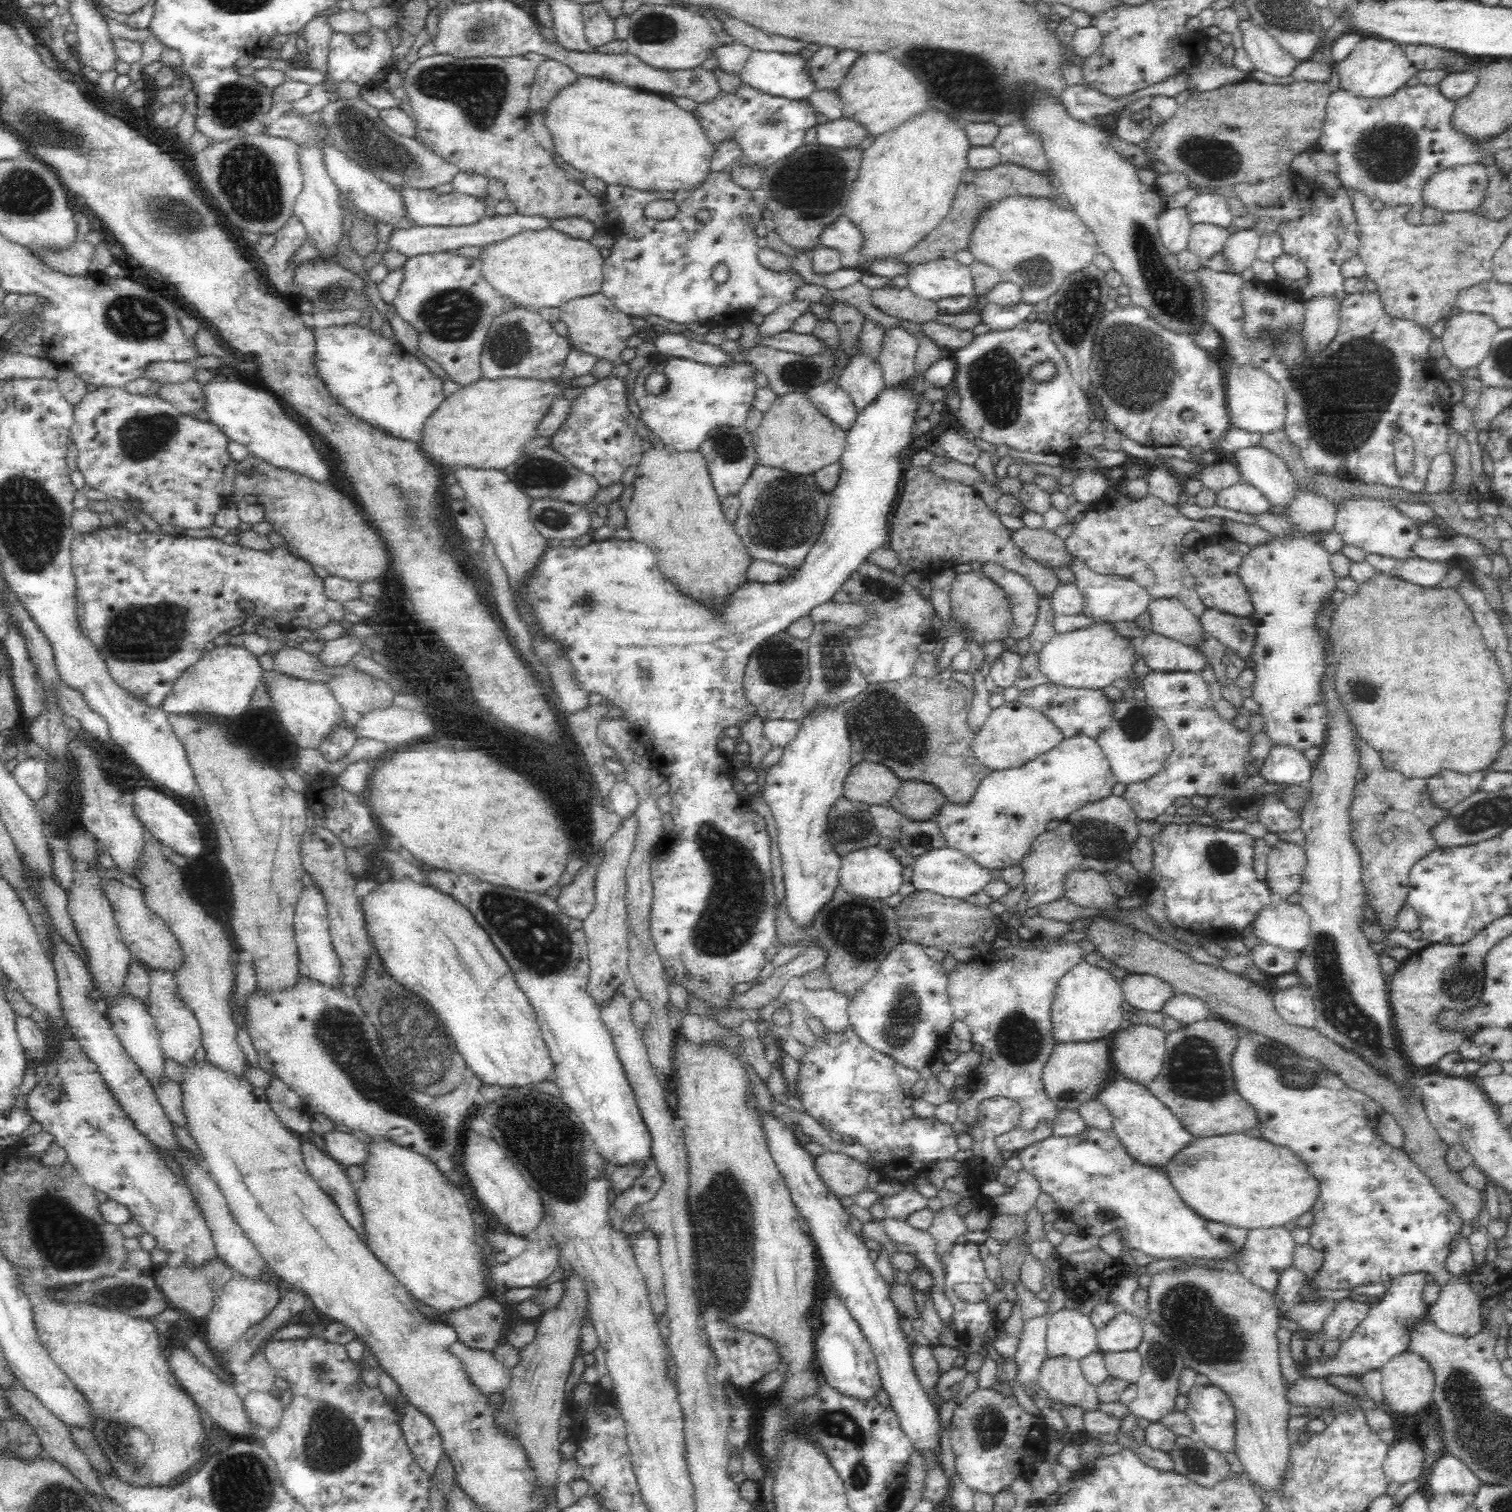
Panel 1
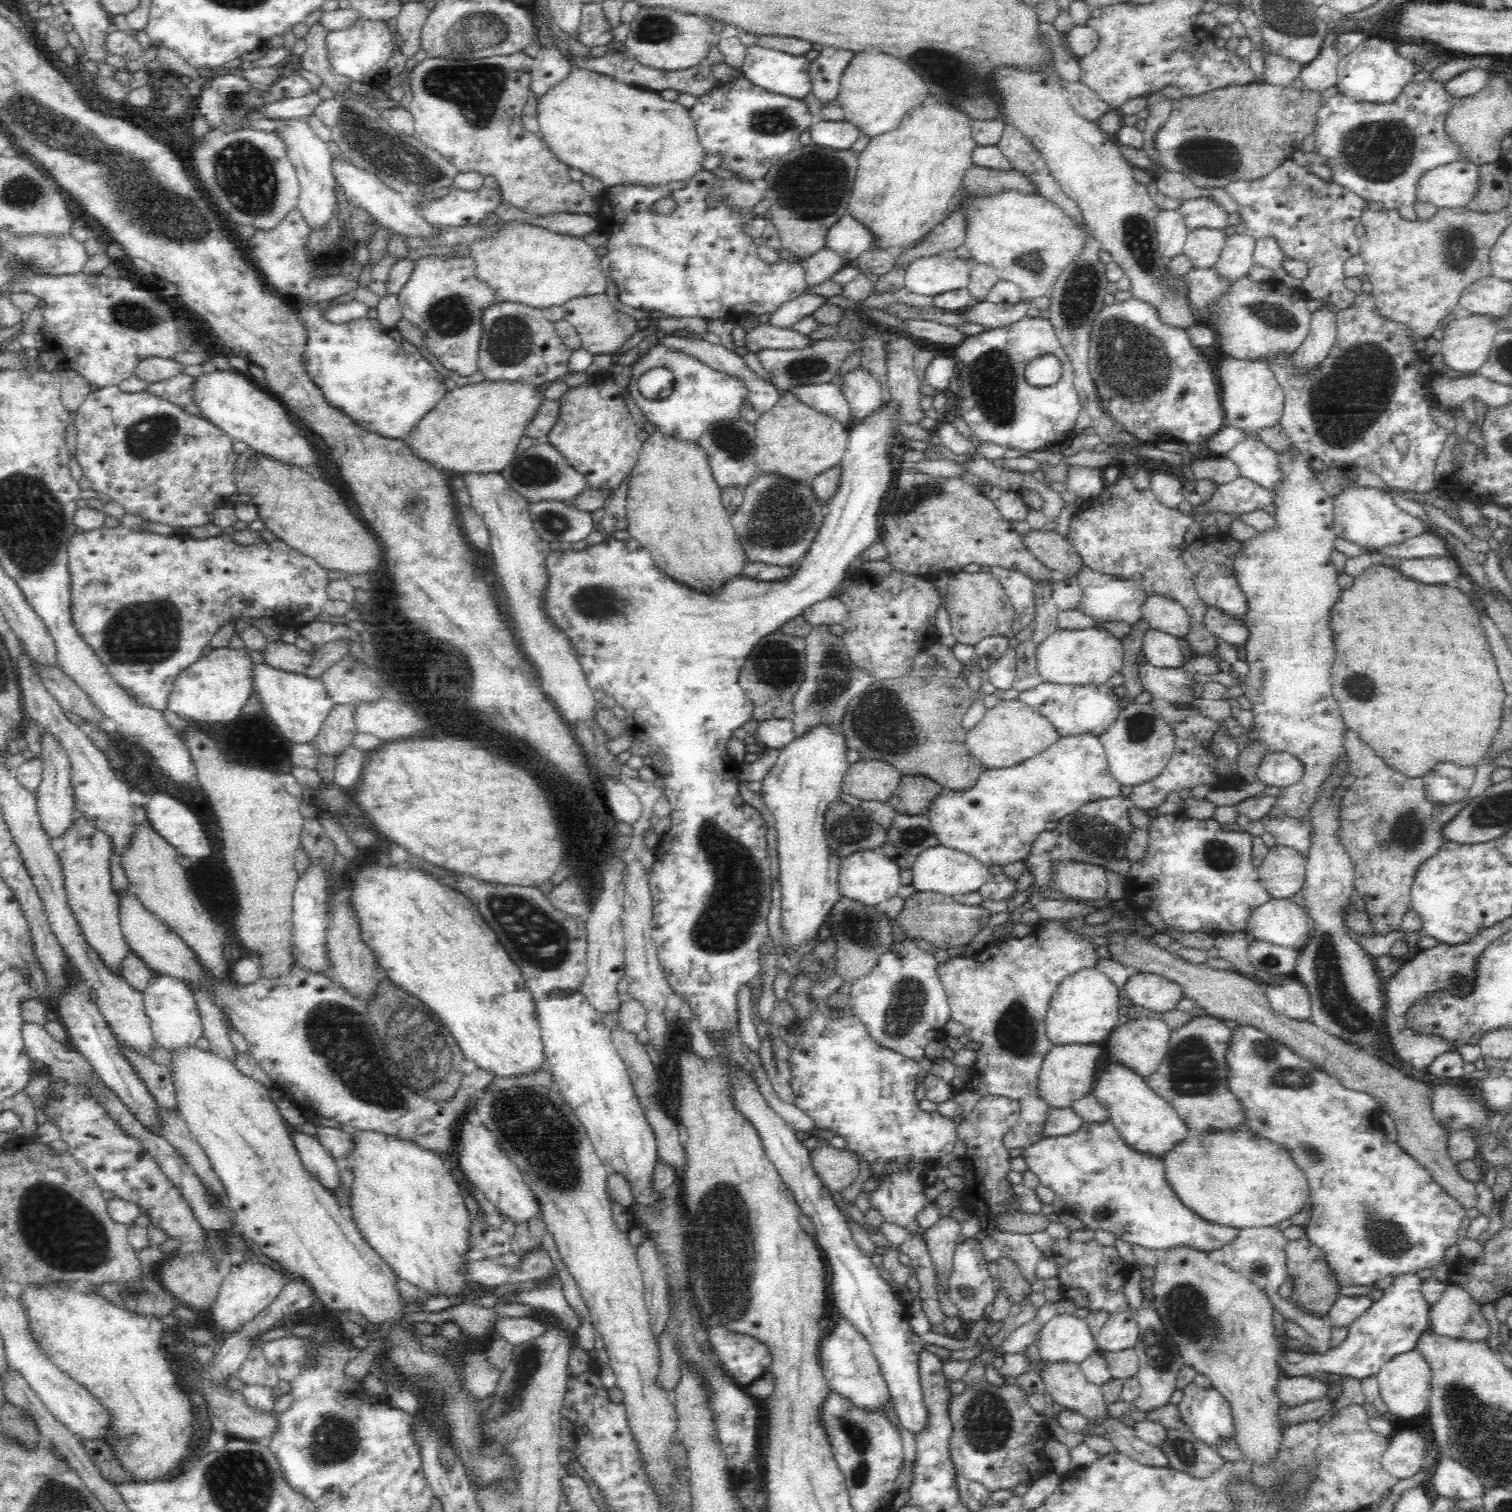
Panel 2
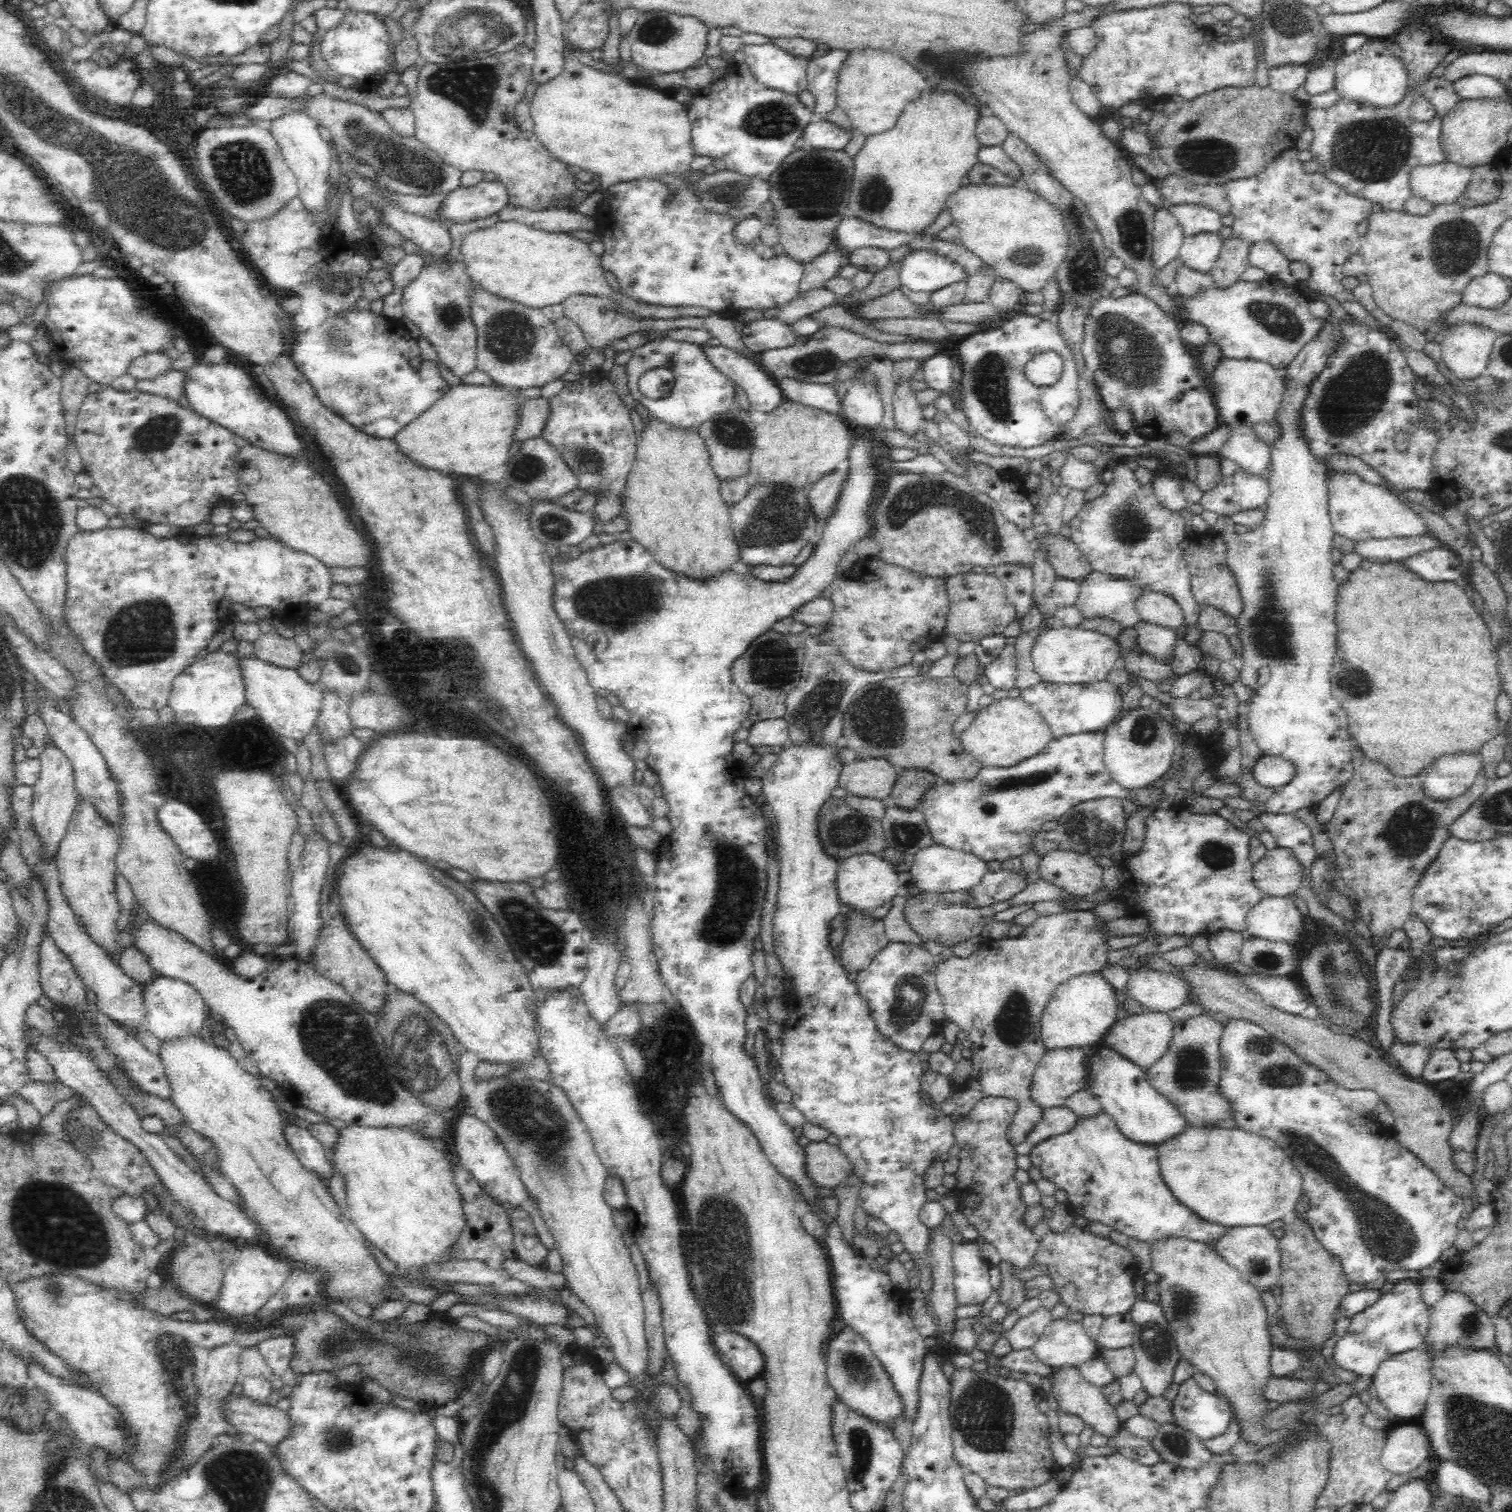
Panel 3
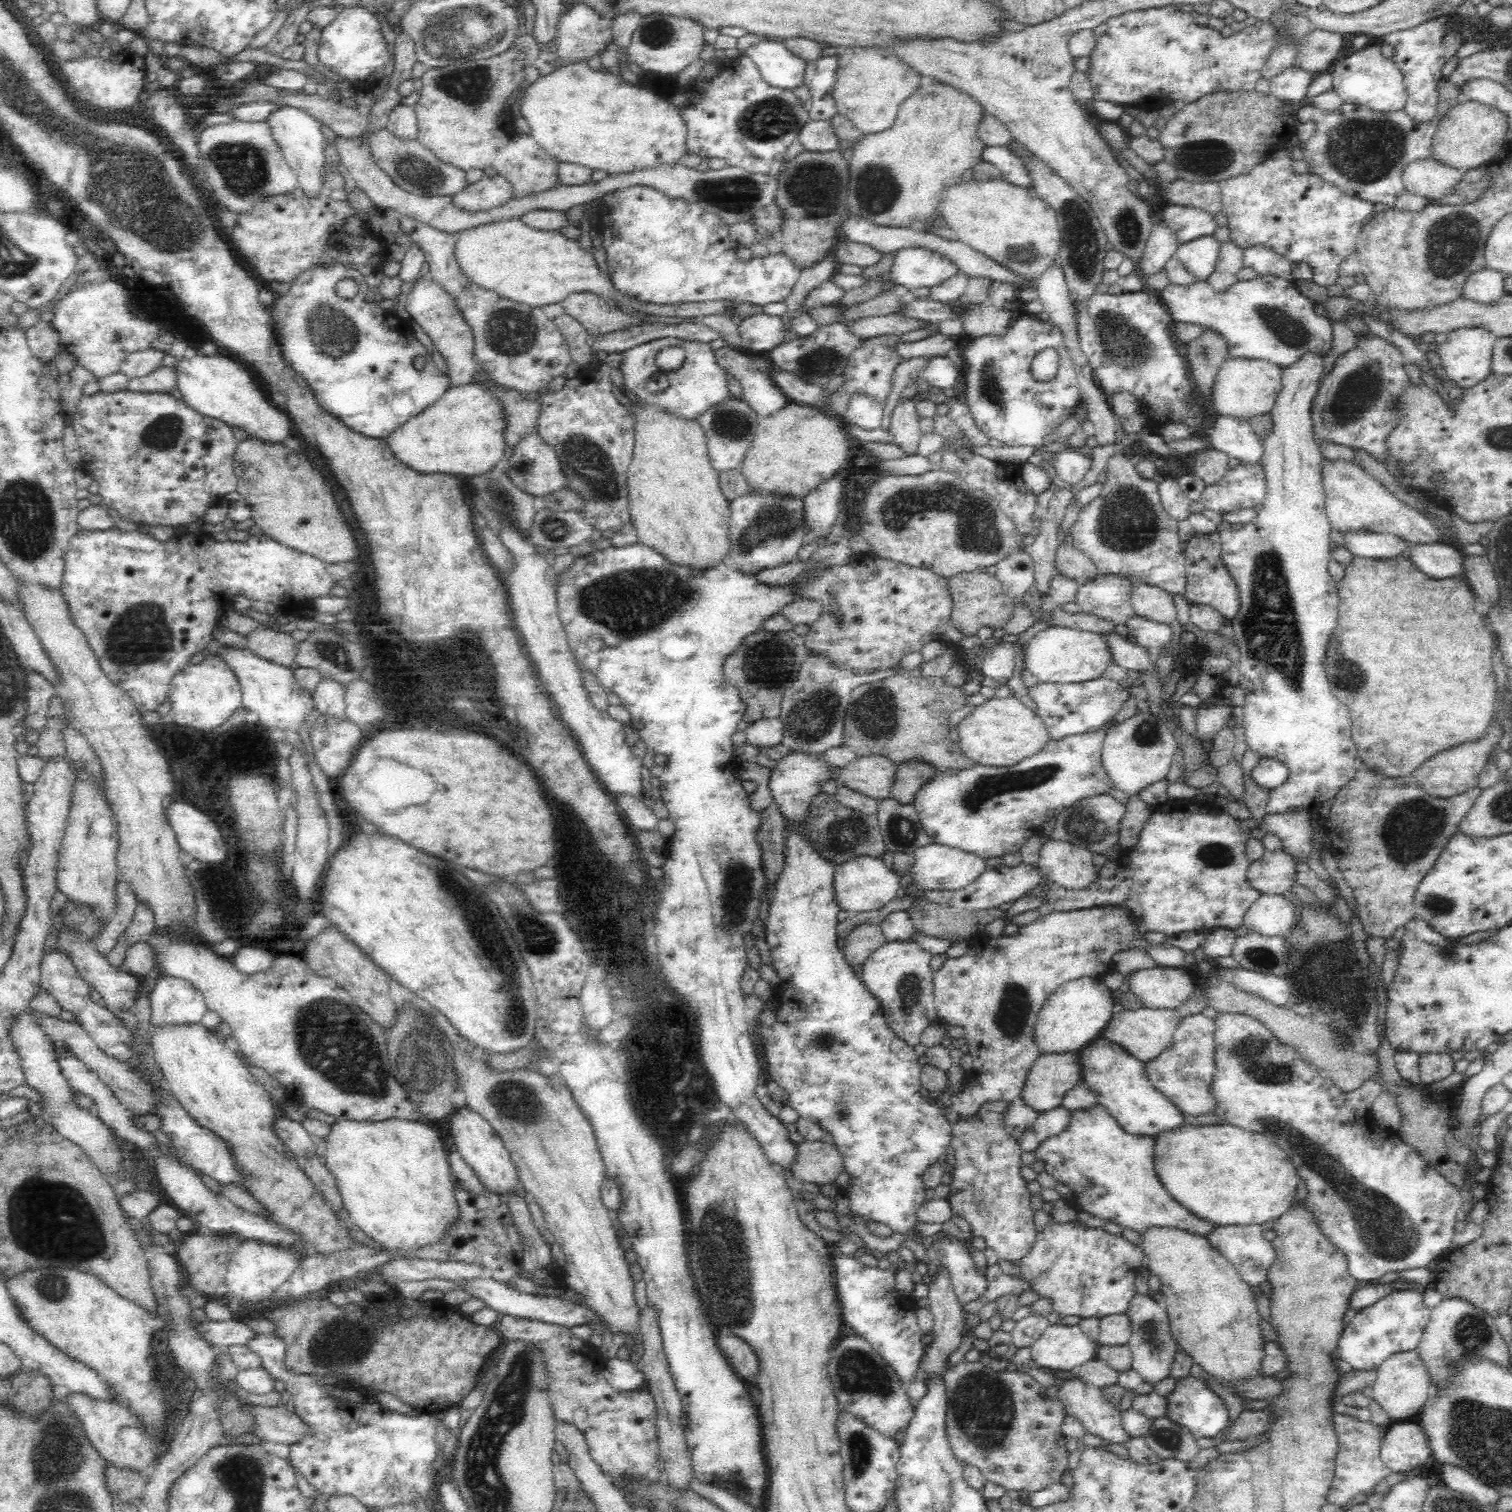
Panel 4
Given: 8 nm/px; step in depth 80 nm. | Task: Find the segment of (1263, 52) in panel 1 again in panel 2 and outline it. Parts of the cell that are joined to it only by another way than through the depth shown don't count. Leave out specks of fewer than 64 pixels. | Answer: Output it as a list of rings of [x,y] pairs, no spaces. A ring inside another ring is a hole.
[[[1268,49],[1264,51],[1264,75],[1266,82],[1280,88],[1291,88],[1292,84],[1300,79],[1303,64],[1283,56],[1270,55]]]

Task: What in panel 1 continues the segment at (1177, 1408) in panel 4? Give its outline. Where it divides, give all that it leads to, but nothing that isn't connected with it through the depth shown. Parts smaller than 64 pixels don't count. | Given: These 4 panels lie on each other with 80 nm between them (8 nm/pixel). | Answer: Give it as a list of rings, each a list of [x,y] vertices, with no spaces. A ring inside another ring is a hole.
[[[1211,1383],[1208,1385],[1195,1384],[1185,1396],[1188,1397],[1188,1404],[1184,1408],[1184,1414],[1192,1421],[1194,1436],[1222,1455],[1234,1451],[1236,1418],[1234,1407],[1228,1397]]]

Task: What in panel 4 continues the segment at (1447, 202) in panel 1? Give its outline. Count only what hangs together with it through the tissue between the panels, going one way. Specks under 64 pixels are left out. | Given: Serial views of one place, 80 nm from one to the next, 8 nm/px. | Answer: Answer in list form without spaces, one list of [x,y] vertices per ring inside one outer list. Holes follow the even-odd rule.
[[[1428,157],[1406,164],[1401,170],[1401,181],[1406,191],[1424,198],[1441,197],[1457,183],[1462,174],[1462,170]]]

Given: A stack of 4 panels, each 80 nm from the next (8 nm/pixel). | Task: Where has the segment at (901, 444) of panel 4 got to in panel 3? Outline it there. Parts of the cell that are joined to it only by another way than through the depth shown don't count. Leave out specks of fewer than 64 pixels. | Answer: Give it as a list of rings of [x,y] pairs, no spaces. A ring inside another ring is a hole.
[[[904,379],[895,386],[892,414],[895,430],[900,430],[908,438],[916,438],[916,432],[922,429],[924,417],[922,406],[916,399],[916,392],[910,386],[911,380]]]

